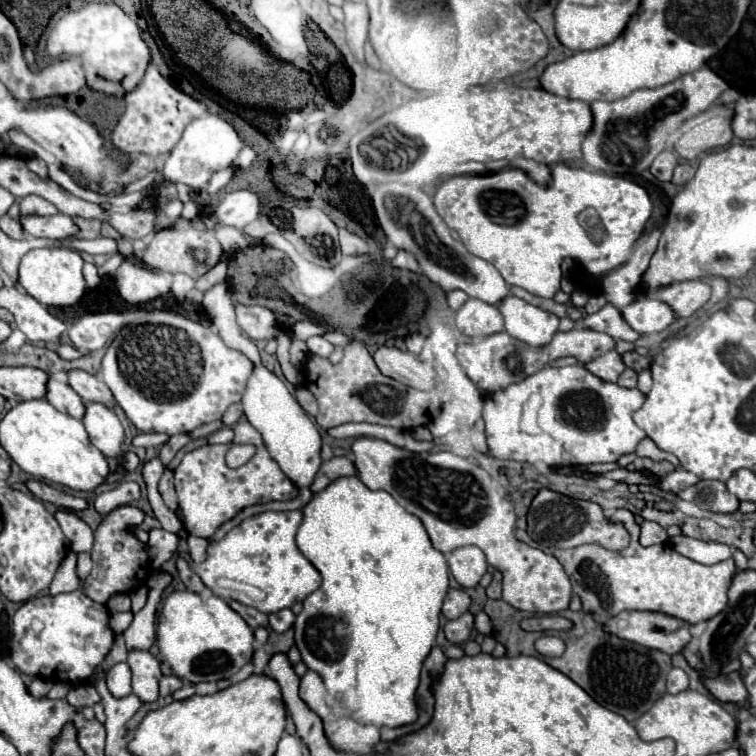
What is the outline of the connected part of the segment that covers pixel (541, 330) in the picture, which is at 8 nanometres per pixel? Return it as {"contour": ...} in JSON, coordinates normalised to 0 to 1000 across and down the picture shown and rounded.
{"contour":[[[668,393],[660,401],[660,411],[668,422],[668,438],[702,459],[718,459],[729,454],[731,443],[739,438],[737,417],[718,411],[687,393]]]}

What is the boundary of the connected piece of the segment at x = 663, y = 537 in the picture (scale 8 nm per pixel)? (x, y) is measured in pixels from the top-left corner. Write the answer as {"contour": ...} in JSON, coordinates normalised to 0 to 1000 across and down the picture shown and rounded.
{"contour":[[[851,689],[848,694],[848,721],[869,721],[869,718],[880,718],[885,710],[880,705],[880,700],[872,692],[864,689]]]}

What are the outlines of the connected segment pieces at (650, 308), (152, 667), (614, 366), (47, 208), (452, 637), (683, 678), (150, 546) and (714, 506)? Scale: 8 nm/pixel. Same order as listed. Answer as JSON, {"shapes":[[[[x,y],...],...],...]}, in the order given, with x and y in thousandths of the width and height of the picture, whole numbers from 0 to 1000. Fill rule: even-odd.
{"shapes":[[[[843,396],[832,406],[827,406],[821,417],[832,427],[832,433],[848,443],[880,438],[893,425],[888,406],[869,396]]],[[[171,861],[168,880],[173,882],[176,919],[189,930],[202,930],[210,922],[210,898],[213,882],[200,861]]],[[[806,464],[806,467],[784,475],[774,485],[782,493],[787,493],[790,499],[795,499],[798,504],[808,504],[808,507],[816,507],[819,496],[827,491],[827,480],[816,464]]],[[[49,258],[30,261],[25,266],[25,276],[28,276],[28,284],[73,284],[73,282],[78,282],[75,274],[70,274],[70,269],[60,266]]],[[[618,808],[618,811],[615,811],[615,813],[610,813],[607,819],[591,821],[586,835],[589,835],[589,843],[591,843],[597,851],[612,853],[612,851],[620,845],[623,832],[626,832],[626,813]]],[[[890,882],[882,896],[882,917],[901,917],[911,909],[911,896],[903,885]]],[[[210,698],[198,701],[196,706],[197,714],[193,722],[201,749],[213,750],[221,739],[229,737],[229,731],[234,726],[237,708]],[[218,710],[221,710],[221,716],[218,716]]],[[[925,636],[901,649],[898,657],[943,679],[970,679],[978,673],[975,657],[962,649],[956,636]]]]}

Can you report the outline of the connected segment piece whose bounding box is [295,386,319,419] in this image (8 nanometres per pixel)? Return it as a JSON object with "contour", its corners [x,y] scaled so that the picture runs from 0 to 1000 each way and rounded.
{"contour":[[[406,511],[393,513],[390,517],[390,525],[402,544],[417,554],[419,546],[422,546],[422,533],[419,533],[419,529],[410,516],[407,515],[406,517]]]}

